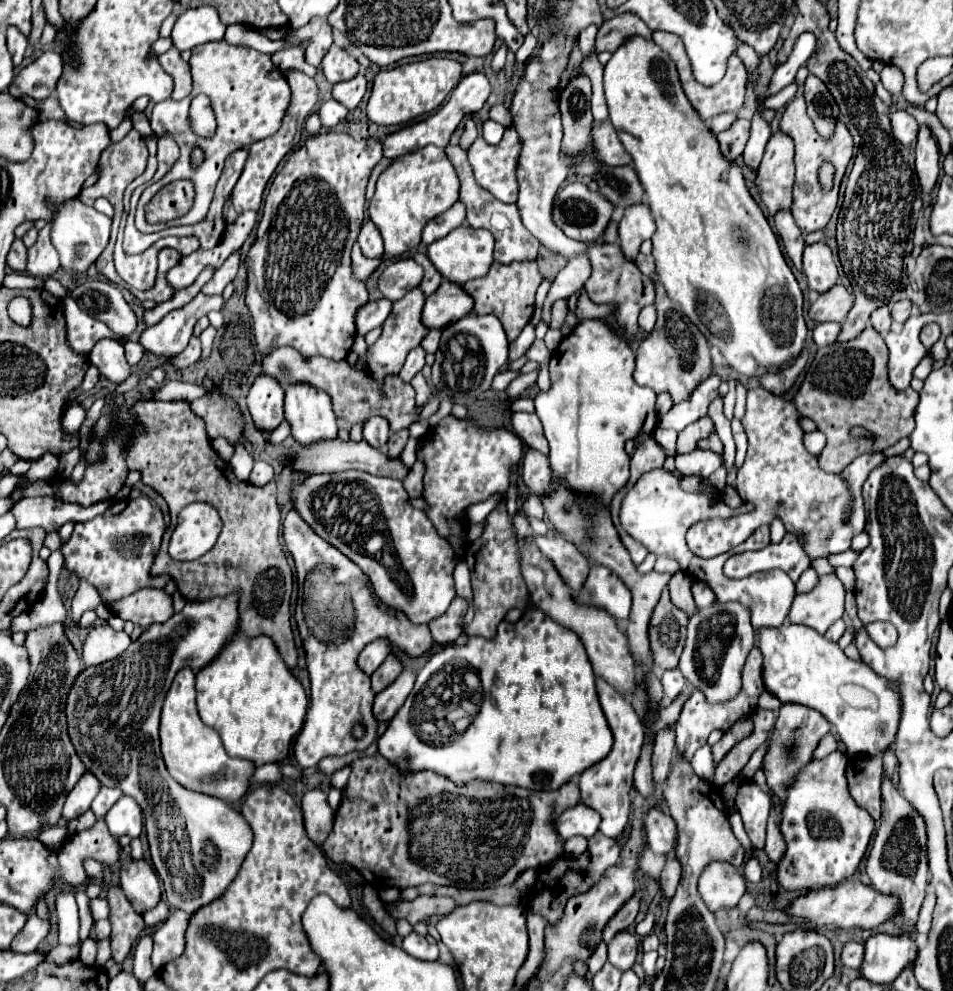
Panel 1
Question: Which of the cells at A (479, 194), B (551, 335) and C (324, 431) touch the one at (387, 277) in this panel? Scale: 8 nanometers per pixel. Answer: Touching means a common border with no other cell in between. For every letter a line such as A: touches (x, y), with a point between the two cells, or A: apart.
A: apart
B: apart
C: apart

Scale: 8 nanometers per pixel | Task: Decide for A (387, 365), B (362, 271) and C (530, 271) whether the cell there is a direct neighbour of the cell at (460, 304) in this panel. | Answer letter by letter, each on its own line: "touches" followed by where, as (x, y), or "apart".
A: touches (421, 314)
B: apart
C: touches (469, 295)

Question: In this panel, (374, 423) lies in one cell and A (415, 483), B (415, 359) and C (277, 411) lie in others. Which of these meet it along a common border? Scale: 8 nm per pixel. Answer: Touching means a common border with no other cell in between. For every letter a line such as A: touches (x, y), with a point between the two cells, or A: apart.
A: apart
B: apart
C: apart

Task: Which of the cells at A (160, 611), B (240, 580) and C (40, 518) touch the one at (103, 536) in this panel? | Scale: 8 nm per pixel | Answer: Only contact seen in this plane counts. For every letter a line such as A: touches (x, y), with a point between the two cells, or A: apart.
A: touches (136, 591)
B: touches (153, 562)
C: touches (96, 515)

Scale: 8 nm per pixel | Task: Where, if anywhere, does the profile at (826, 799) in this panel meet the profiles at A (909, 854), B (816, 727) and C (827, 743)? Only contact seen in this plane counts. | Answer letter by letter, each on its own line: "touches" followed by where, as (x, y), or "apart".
A: touches (875, 831)
B: touches (792, 778)
C: touches (827, 755)

